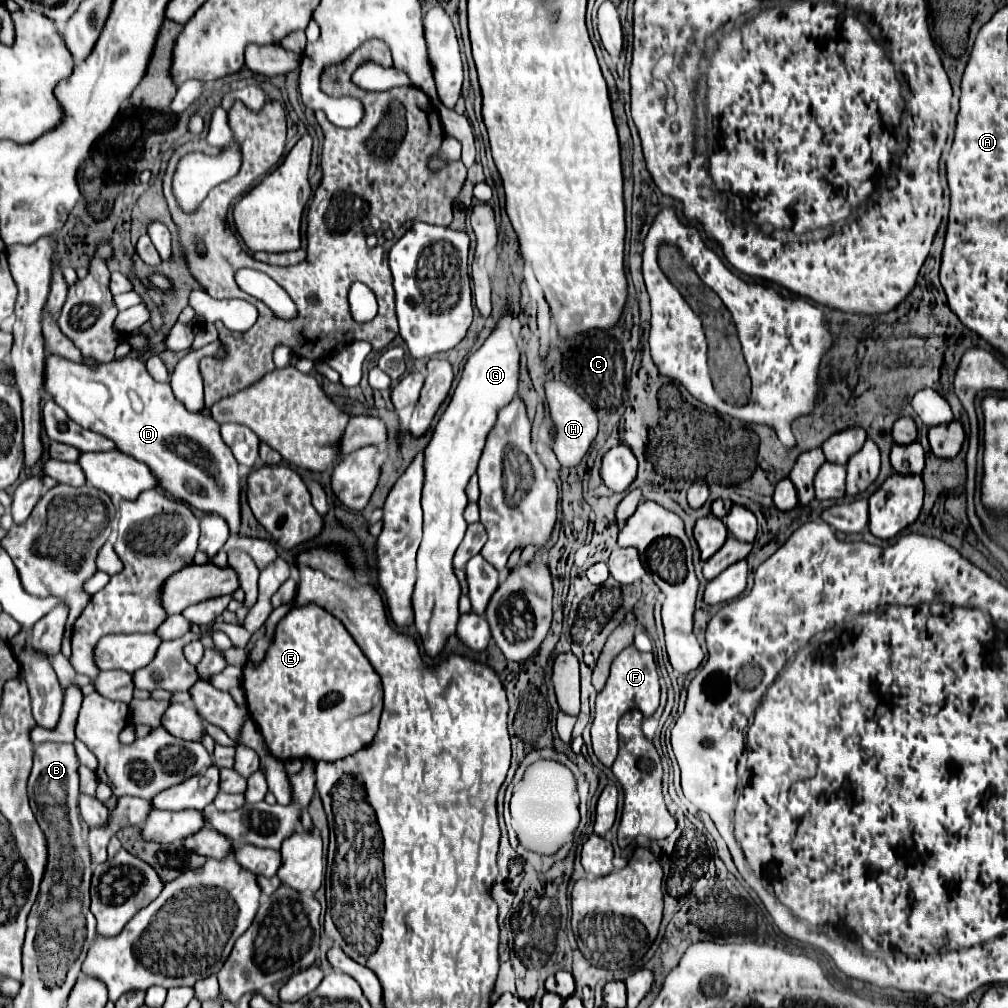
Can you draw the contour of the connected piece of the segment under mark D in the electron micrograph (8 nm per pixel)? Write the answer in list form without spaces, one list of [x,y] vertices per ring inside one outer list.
[[[57,354],[47,356],[45,360],[45,390],[53,396],[53,400],[71,416],[73,422],[81,424],[87,430],[103,434],[115,440],[117,450],[135,456],[143,464],[147,464],[155,476],[161,476],[161,488],[171,492],[175,498],[185,500],[193,508],[203,512],[219,514],[227,520],[231,534],[239,530],[239,464],[229,452],[227,444],[219,434],[219,424],[207,414],[189,412],[171,392],[169,384],[157,384],[147,368],[145,362],[137,358],[125,356],[123,360],[113,360],[109,364],[85,366],[65,360]]]

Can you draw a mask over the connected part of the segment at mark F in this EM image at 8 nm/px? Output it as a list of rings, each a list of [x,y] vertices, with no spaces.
[[[635,646],[625,648],[611,664],[611,676],[607,678],[605,688],[597,694],[595,702],[595,720],[591,726],[591,738],[593,738],[593,752],[601,760],[603,766],[611,766],[617,758],[617,722],[619,718],[629,710],[639,710],[643,714],[653,716],[653,712],[659,706],[659,676],[655,658],[651,652],[639,652]]]

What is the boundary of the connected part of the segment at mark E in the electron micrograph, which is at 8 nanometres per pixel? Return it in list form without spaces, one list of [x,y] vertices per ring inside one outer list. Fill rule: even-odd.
[[[313,602],[295,606],[285,618],[281,618],[261,664],[249,664],[243,668],[243,688],[251,718],[263,734],[269,752],[283,762],[305,758],[315,762],[333,762],[365,748],[377,732],[383,708],[379,674],[373,670],[371,662],[351,638],[347,628],[343,628],[335,616]],[[325,692],[341,692],[341,704],[337,704],[337,708],[329,708],[329,712],[321,712],[321,708],[317,708],[317,700],[321,700]]]

